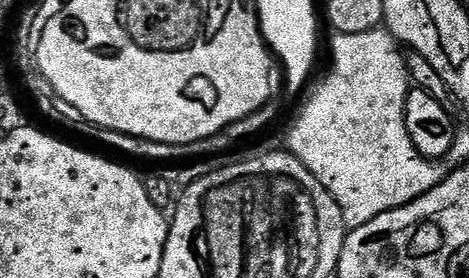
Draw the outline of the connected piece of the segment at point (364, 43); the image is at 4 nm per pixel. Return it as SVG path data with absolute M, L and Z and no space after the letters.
M385 30L363 32L357 36L333 35L332 69L324 80L324 85L304 104L304 109L296 116L292 129L288 132L287 151L297 156L318 178L321 186L338 202L342 210L345 229L366 226L378 214L386 214L395 208L414 202L426 194L446 172L439 163L427 160L410 142L410 134L404 121L404 99L410 91L408 65L405 53L400 53L396 40Z

